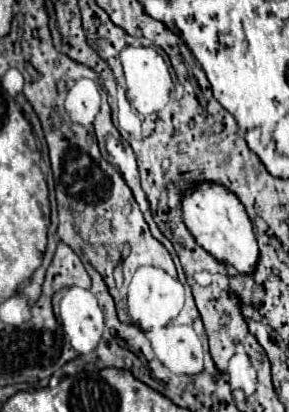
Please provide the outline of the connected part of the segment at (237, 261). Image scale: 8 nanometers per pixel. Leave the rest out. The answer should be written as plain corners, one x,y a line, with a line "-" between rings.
198,180
188,194
182,194
182,218
194,240
216,260
234,266
242,274
250,274
258,262
258,244
252,222
238,200
226,186
210,180

